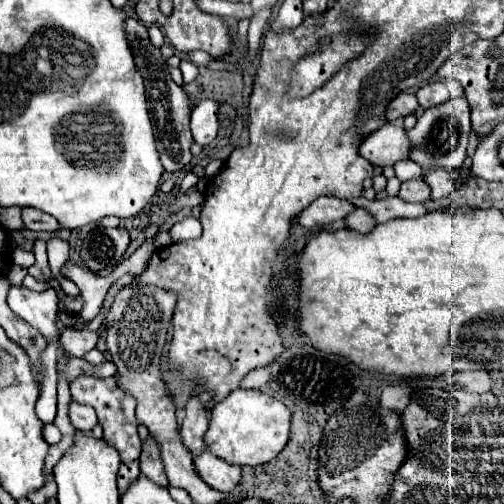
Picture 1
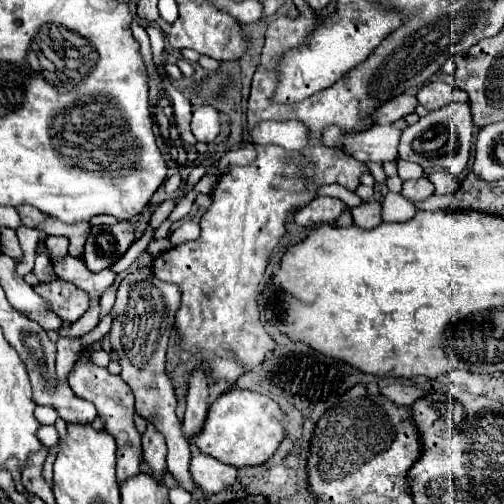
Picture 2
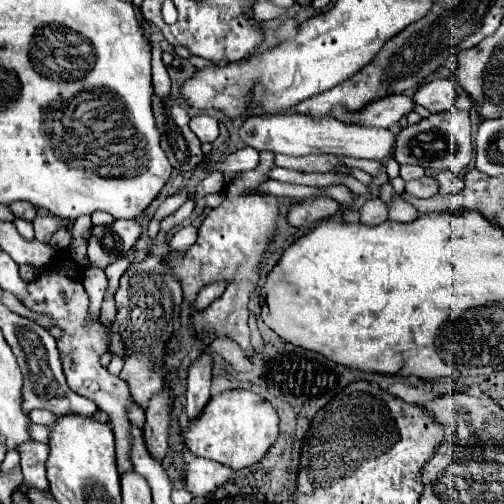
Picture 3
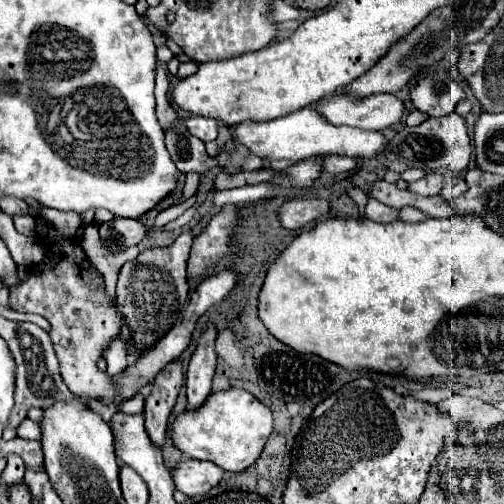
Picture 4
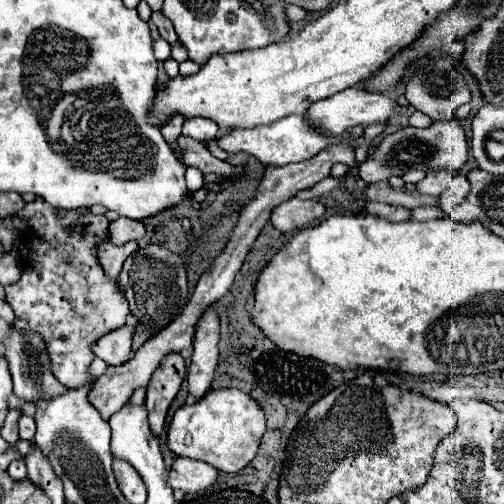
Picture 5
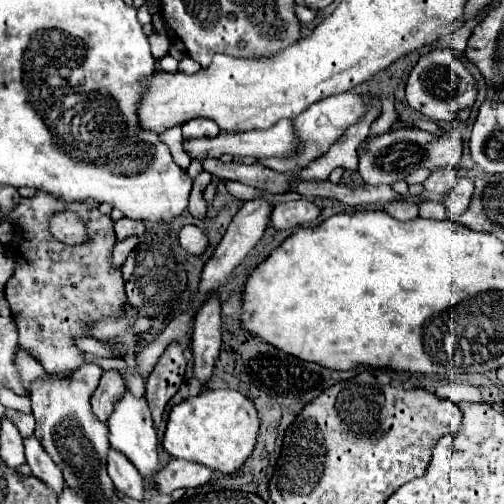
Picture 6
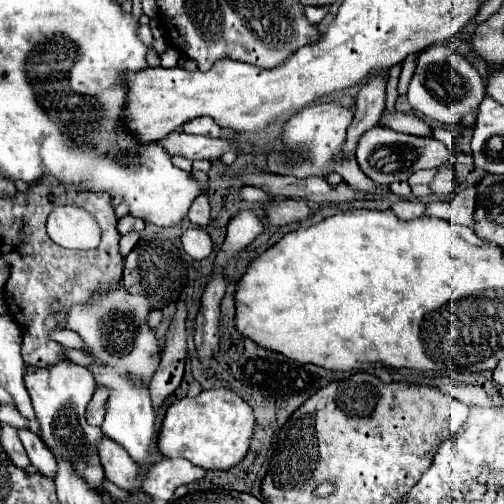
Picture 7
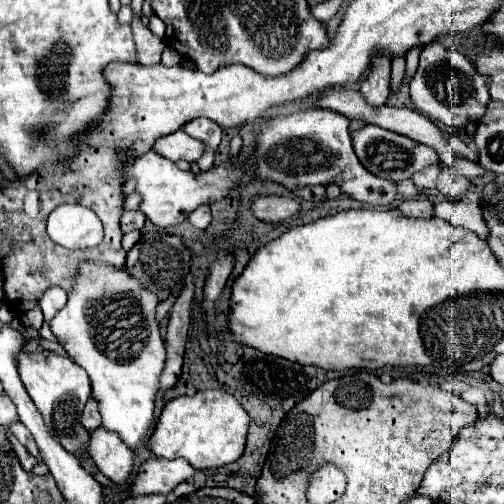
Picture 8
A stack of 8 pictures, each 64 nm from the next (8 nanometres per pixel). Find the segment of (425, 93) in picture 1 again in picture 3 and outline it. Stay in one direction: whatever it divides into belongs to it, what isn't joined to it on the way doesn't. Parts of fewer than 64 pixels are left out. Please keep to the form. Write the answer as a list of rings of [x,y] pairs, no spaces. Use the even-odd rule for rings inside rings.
[[[448,78],[430,80],[422,84],[414,94],[414,102],[418,106],[424,106],[430,114],[446,112],[448,108],[452,108],[454,100],[456,100],[456,88]]]

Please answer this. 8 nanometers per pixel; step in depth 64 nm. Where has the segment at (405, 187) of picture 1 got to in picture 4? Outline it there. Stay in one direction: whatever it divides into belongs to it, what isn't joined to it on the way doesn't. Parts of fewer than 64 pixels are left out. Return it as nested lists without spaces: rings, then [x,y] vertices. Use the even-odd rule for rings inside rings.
[[[432,172],[432,174],[426,174],[422,180],[416,180],[408,186],[412,192],[420,194],[420,196],[434,196],[434,194],[440,194],[440,190],[444,188],[444,174],[440,172]]]

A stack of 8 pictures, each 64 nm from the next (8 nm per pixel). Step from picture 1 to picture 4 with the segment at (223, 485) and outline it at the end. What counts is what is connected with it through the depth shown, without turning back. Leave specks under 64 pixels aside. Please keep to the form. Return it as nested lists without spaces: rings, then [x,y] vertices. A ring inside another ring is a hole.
[[[184,456],[174,468],[172,480],[176,490],[184,492],[186,496],[200,496],[216,486],[222,480],[222,474],[224,470],[212,462],[200,462]]]

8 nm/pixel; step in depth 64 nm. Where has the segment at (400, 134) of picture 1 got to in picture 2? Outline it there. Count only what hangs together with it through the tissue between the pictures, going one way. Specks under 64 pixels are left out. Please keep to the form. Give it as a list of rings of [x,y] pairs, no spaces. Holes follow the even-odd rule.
[[[328,126],[322,132],[322,144],[338,148],[360,162],[388,162],[398,158],[400,130],[394,126],[370,126],[364,132],[342,132],[338,126]]]

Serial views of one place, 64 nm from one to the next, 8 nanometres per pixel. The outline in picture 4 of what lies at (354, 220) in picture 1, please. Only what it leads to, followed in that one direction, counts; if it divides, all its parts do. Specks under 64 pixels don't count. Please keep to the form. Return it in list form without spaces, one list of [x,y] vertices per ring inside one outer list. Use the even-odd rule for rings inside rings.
[[[368,198],[366,218],[374,220],[374,222],[394,222],[394,220],[398,220],[398,216],[400,216],[400,210],[390,208],[390,206],[386,206],[386,204],[380,204],[380,202],[374,200],[374,198]]]

